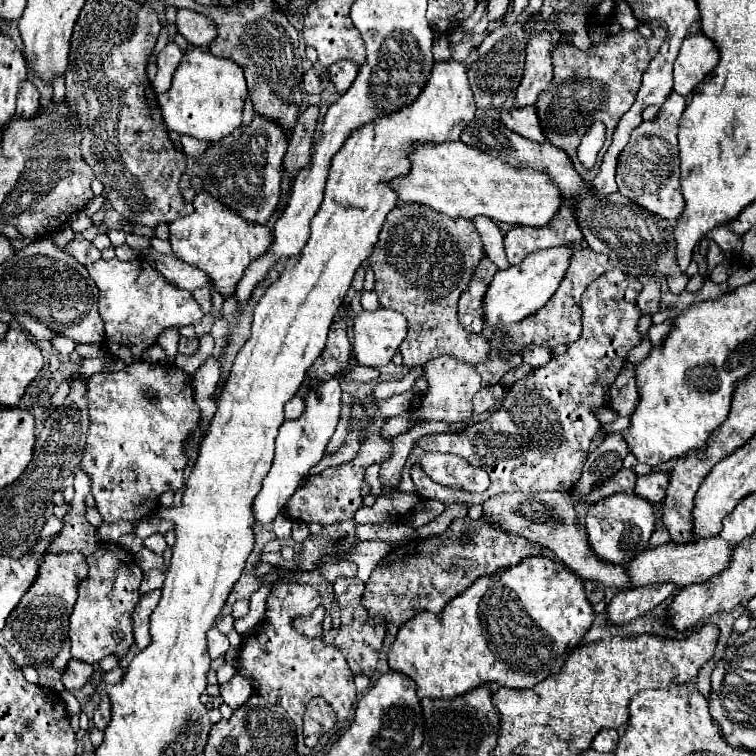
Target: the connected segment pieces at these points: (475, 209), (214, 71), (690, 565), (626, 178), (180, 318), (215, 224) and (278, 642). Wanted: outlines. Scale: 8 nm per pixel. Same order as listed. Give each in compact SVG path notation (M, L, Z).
M463 142L417 144L411 162L411 172L391 182L399 202L425 204L449 218L473 220L475 216L487 216L493 222L507 222L511 226L543 228L557 214L563 200L551 176L531 168L513 168Z
M189 48L173 76L169 92L159 96L167 130L187 134L197 140L217 142L241 126L241 112L247 100L247 84L243 70L225 58L217 58L199 48Z
M715 536L709 540L689 542L689 544L663 544L657 548L649 548L643 554L639 554L635 560L627 564L629 580L635 588L655 584L655 582L675 582L677 586L689 586L689 584L701 584L711 580L715 574L725 570L729 566L733 554L733 544L725 542L723 538Z
M673 92L657 112L655 120L641 122L639 128L631 132L629 144L619 154L617 164L619 192L631 202L637 202L637 206L651 210L651 214L657 214L665 220L677 220L685 206L679 190L679 148L677 148L677 124L683 110L685 98Z
M101 258L99 262L87 266L87 272L99 288L97 306L105 324L105 350L125 366L141 362L145 350L157 344L157 338L163 330L197 324L205 316L191 292L173 286L143 258L129 262Z
M207 192L195 196L193 206L195 206L193 214L183 216L171 222L169 226L169 242L173 254L181 262L205 272L215 292L223 294L225 298L233 296L235 286L243 278L249 262L257 260L269 250L273 242L271 230L267 226L257 226L239 218L239 214L223 206L219 200L213 200Z
M279 579L271 584L273 590L267 598L265 618L257 630L249 632L249 636L239 648L241 652L237 658L237 672L251 680L255 692L261 694L268 702L279 704L287 710L297 728L297 750L299 754L309 754L313 748L305 746L302 731L303 717L309 700L315 696L327 698L327 702L337 712L337 724L343 726L357 698L353 672L349 670L347 660L335 646L329 646L319 638L307 638L305 634L299 634L293 628L295 618L307 616L319 606L319 592L313 586L299 582L285 583Z

